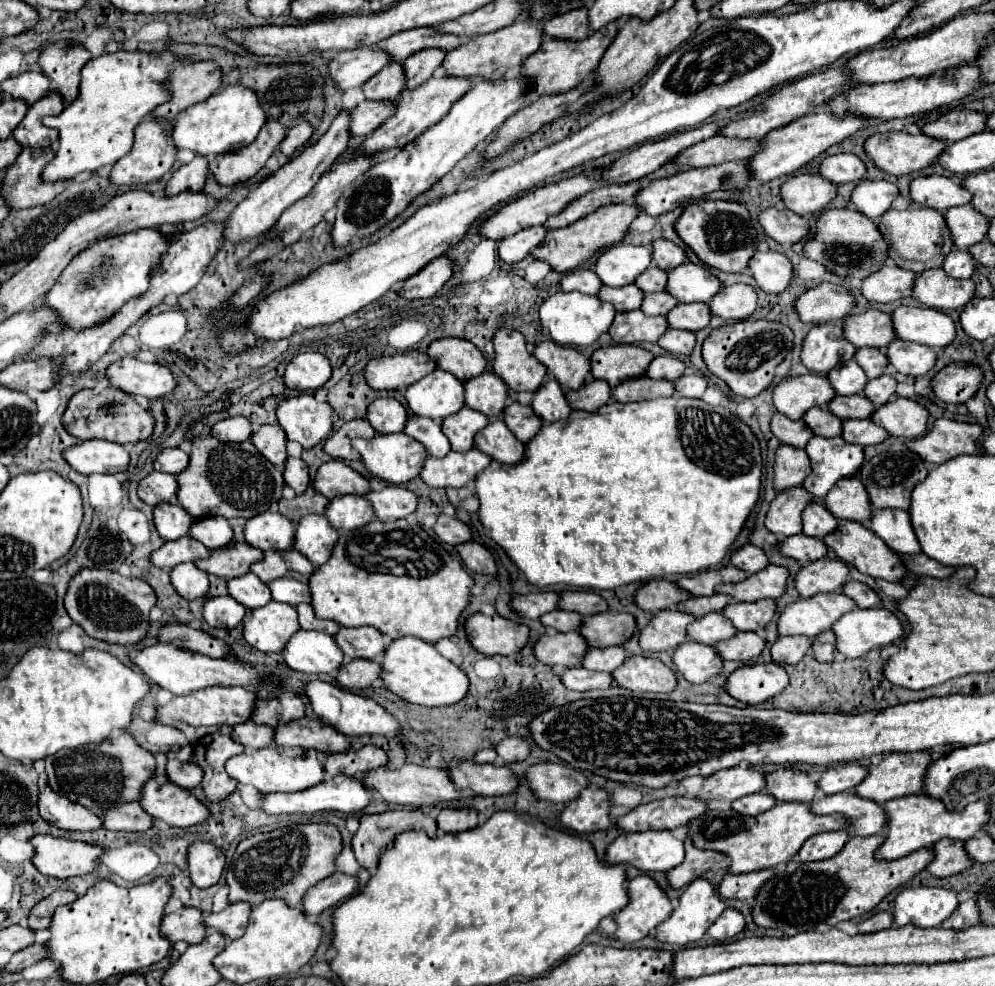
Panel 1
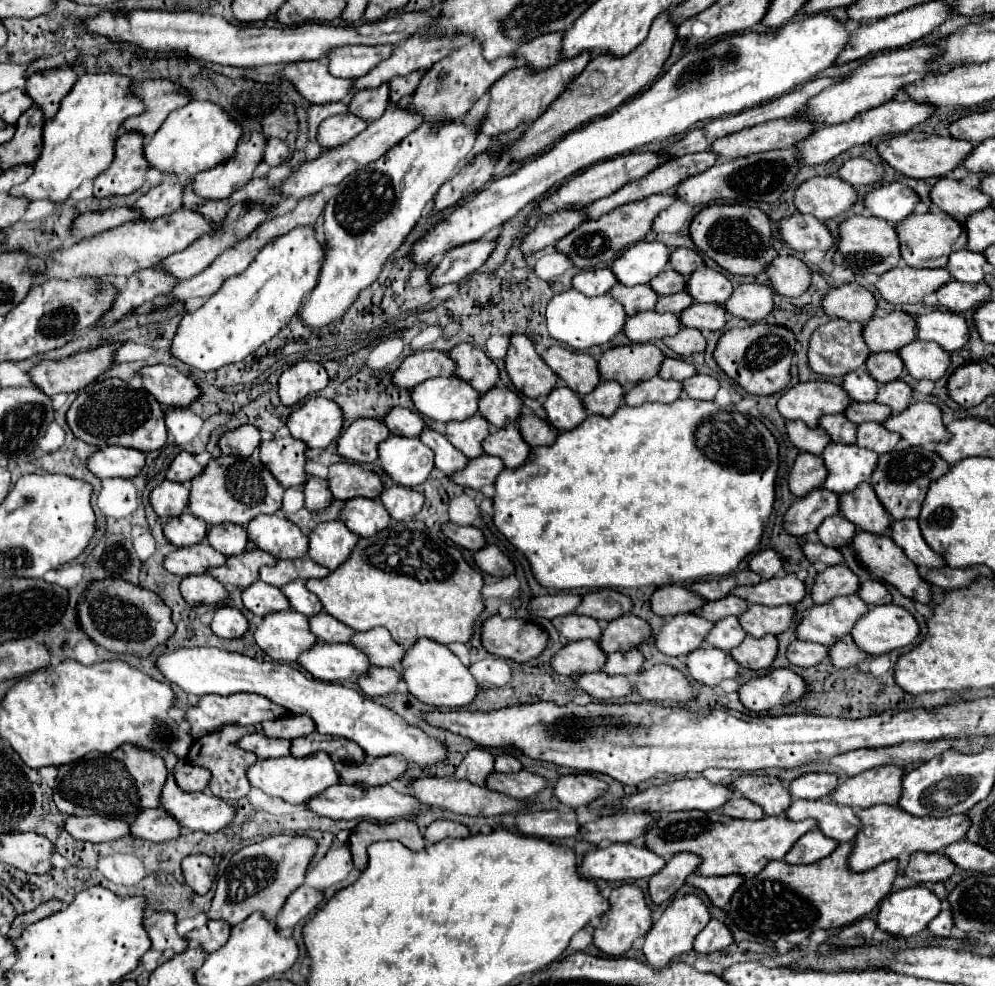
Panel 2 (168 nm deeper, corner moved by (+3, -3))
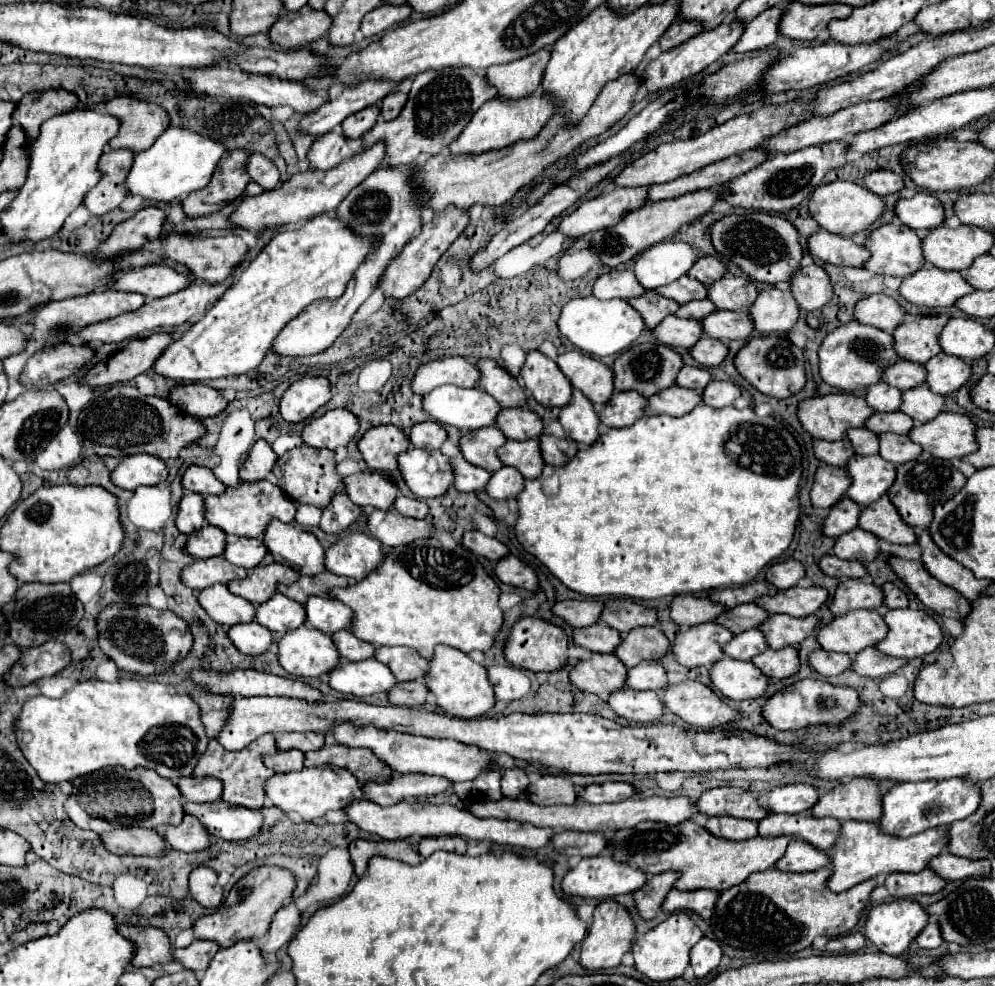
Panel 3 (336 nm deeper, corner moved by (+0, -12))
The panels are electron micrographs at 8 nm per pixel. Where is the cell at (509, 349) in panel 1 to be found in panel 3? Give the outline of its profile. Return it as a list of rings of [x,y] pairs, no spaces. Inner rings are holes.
[[[538,350],[526,354],[526,362],[520,370],[524,388],[542,406],[564,406],[572,396],[572,386],[554,360]]]

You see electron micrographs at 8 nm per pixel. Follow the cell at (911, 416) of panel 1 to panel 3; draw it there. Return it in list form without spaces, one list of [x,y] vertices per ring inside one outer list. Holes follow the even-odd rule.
[[[940,412],[934,420],[914,426],[908,438],[934,458],[954,460],[976,452],[978,444],[974,440],[974,430],[976,426],[968,416]]]

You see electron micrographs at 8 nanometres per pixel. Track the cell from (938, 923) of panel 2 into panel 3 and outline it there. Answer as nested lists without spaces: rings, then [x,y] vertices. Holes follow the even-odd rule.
[[[930,920],[928,926],[924,928],[924,934],[920,934],[920,938],[916,938],[916,942],[918,942],[920,948],[926,948],[926,950],[938,948],[938,946],[944,942],[938,922],[936,922],[936,920]]]

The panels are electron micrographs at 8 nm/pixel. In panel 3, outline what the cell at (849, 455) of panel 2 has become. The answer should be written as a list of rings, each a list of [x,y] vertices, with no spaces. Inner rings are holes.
[[[854,454],[846,462],[846,472],[852,480],[850,488],[846,490],[846,498],[860,506],[868,506],[872,500],[884,496],[888,486],[894,482],[896,466],[886,462],[882,456],[858,456]]]

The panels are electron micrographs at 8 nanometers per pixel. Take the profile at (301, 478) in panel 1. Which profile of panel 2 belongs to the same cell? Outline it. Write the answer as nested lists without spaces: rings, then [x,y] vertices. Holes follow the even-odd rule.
[[[309,477],[305,483],[305,507],[313,513],[327,509],[333,503],[333,493],[329,493],[329,481],[319,477]]]

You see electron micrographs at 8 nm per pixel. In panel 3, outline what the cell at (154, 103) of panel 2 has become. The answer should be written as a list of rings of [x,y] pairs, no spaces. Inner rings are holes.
[[[118,96],[94,108],[120,118],[120,130],[112,138],[110,148],[132,148],[134,152],[142,152],[170,126],[170,116],[162,106],[136,96]]]

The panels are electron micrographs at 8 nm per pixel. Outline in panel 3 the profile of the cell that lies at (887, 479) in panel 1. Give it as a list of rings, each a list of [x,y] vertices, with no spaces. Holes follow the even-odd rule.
[[[922,452],[914,462],[906,462],[898,466],[896,480],[888,490],[888,498],[908,526],[926,530],[932,522],[932,506],[936,502],[952,498],[964,486],[964,482],[966,482],[964,474],[952,462],[938,460],[928,452]]]

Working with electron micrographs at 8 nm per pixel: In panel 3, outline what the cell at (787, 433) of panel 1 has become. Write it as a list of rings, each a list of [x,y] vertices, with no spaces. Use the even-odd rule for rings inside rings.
[[[844,438],[844,440],[836,440],[836,442],[826,442],[826,440],[814,440],[812,442],[814,448],[814,456],[830,466],[844,466],[844,462],[854,456],[852,444]]]

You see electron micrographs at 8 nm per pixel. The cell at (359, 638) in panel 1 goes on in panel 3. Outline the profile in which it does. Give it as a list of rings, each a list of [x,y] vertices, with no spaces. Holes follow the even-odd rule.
[[[376,648],[374,652],[374,660],[384,662],[394,678],[398,682],[406,682],[406,680],[420,680],[424,678],[426,670],[428,670],[428,660],[420,658],[420,654],[412,648]]]

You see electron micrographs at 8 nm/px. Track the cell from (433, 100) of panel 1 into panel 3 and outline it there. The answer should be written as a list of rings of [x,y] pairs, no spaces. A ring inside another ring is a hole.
[[[376,142],[374,146],[354,154],[352,158],[344,160],[342,164],[338,164],[332,170],[310,170],[308,168],[306,172],[294,174],[290,180],[282,182],[274,190],[264,190],[258,196],[246,196],[230,220],[232,220],[232,224],[236,224],[240,228],[262,230],[268,226],[290,224],[290,222],[296,222],[302,218],[312,218],[312,216],[330,212],[346,198],[346,194],[352,190],[352,186],[358,186],[368,174],[372,174],[372,170],[376,170],[380,166],[380,160],[386,158],[384,148],[386,148],[384,142]]]

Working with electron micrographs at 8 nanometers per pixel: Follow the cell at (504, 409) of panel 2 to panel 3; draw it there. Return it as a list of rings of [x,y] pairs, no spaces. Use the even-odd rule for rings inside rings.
[[[526,406],[520,408],[502,408],[496,418],[496,426],[510,440],[528,440],[542,434],[542,420],[536,412]]]

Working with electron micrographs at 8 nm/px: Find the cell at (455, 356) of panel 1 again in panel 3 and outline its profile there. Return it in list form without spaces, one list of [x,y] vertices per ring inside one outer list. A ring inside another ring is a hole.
[[[480,358],[476,360],[476,368],[480,370],[478,388],[488,392],[502,408],[514,408],[526,404],[526,394],[518,386],[516,378],[510,376],[498,362]]]

